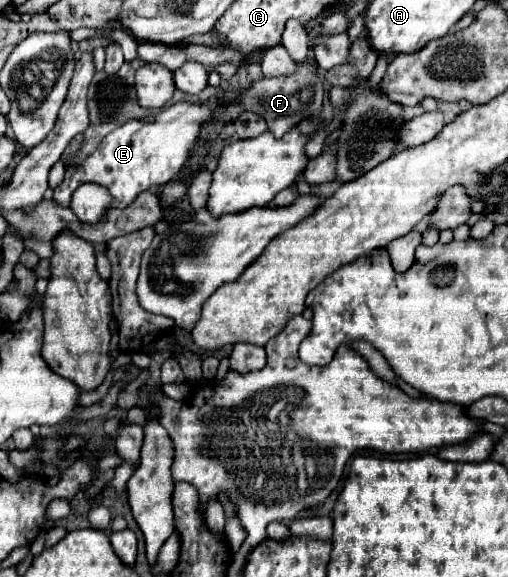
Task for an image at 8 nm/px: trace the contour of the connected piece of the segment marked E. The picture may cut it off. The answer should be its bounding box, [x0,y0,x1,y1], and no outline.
[53,99,221,209]

